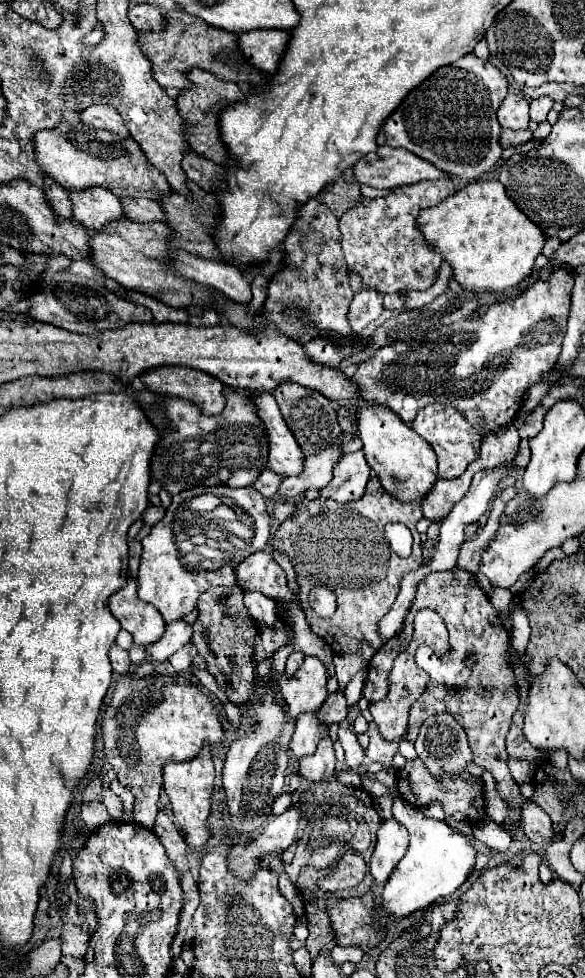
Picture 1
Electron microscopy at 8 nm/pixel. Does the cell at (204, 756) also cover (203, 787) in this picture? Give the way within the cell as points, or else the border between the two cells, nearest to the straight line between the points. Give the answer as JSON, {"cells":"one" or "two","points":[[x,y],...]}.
{"cells":"one","points":[[206,777]]}

